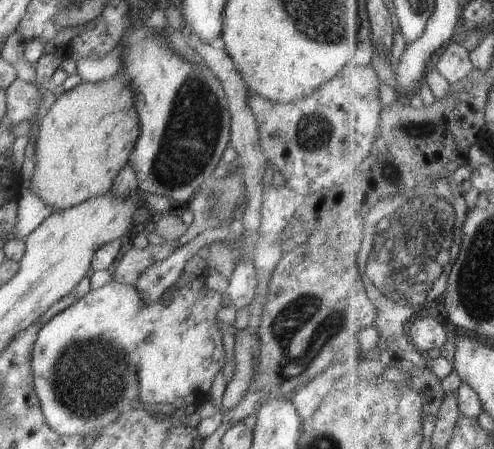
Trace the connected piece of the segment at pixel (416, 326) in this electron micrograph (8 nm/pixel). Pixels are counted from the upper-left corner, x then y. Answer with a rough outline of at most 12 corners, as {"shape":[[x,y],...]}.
{"shape":[[424,314],[410,326],[423,353],[441,348],[451,335],[443,323]]}

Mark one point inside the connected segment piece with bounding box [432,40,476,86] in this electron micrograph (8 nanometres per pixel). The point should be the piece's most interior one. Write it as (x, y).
(454, 63)

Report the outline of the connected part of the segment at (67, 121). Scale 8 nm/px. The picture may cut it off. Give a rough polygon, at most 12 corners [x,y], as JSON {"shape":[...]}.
{"shape":[[122,74],[81,80],[37,126],[31,192],[106,193],[139,123]]}

